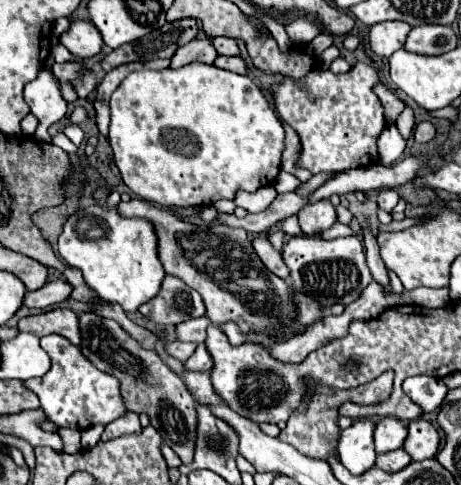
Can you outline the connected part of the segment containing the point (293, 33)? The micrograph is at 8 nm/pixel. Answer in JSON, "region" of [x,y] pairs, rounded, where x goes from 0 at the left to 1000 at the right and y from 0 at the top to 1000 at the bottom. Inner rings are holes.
{"region":[[[655,35],[653,41],[620,52],[618,62],[633,87],[670,89],[698,64],[694,56],[679,39]]]}

